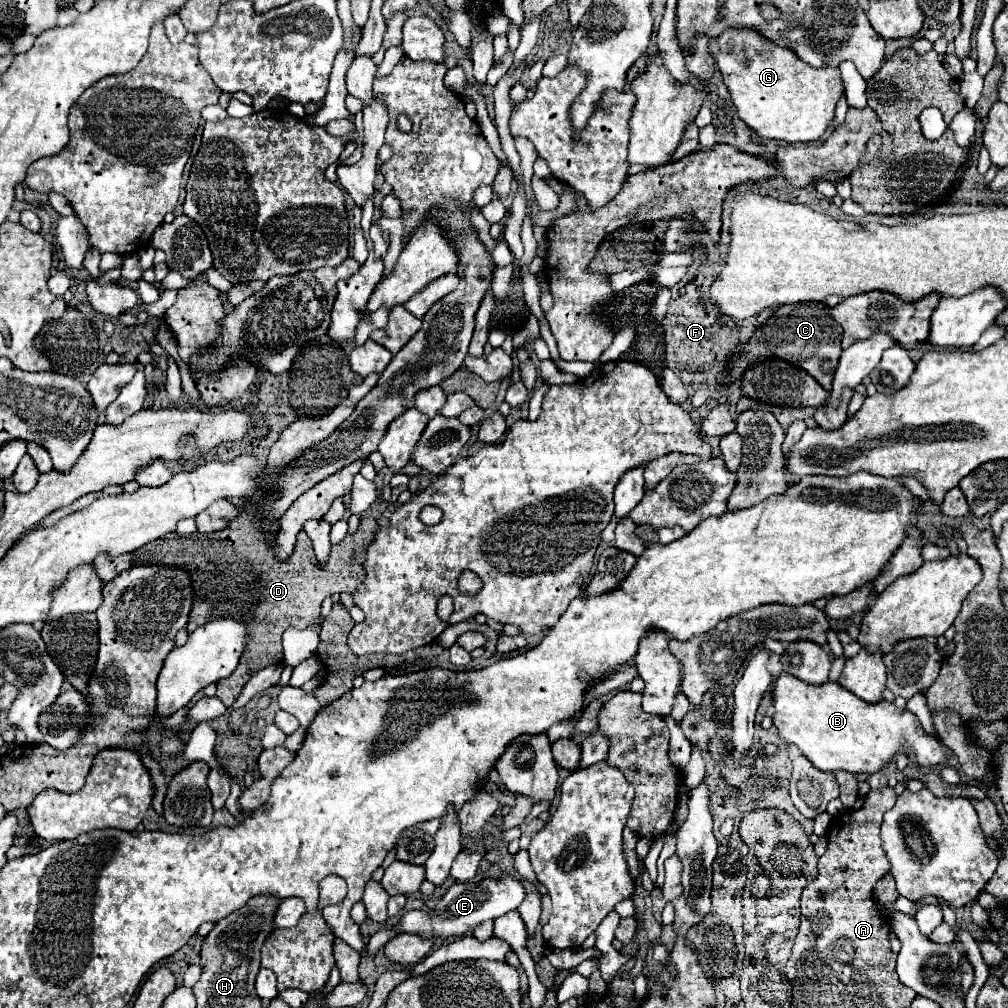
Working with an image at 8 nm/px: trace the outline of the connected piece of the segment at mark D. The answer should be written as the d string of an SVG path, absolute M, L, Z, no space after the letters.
M244 514L232 522L230 528L224 532L214 532L212 536L198 532L192 534L192 538L172 534L150 542L132 552L132 566L174 566L190 574L194 604L188 616L188 632L194 632L200 624L206 624L214 616L256 616L256 624L252 624L254 640L248 644L244 660L240 660L240 666L232 676L216 684L216 696L230 708L252 674L284 660L282 634L286 628L308 628L318 620L320 604L328 596L356 592L358 584L362 584L366 576L362 562L366 560L366 550L372 544L376 530L378 522L372 516L364 516L354 536L346 536L338 546L332 546L332 554L326 564L316 560L308 534L299 532L292 556L288 560L280 560L276 558L276 542L266 540L262 520Z

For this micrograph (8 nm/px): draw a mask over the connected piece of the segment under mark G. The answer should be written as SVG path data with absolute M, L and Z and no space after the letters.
M726 28L710 40L710 54L728 86L738 116L764 138L784 142L812 142L822 136L834 118L834 108L842 96L838 68L812 68L796 52L766 38L756 28Z

